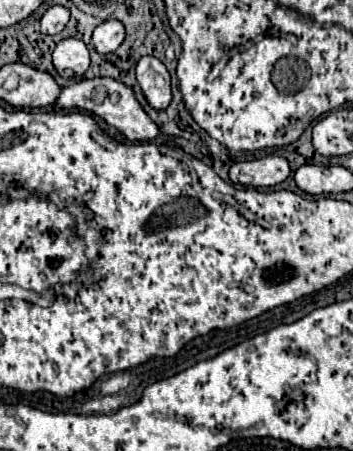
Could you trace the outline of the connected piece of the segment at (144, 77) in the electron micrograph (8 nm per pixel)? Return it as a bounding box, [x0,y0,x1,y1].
[135,56,171,110]

